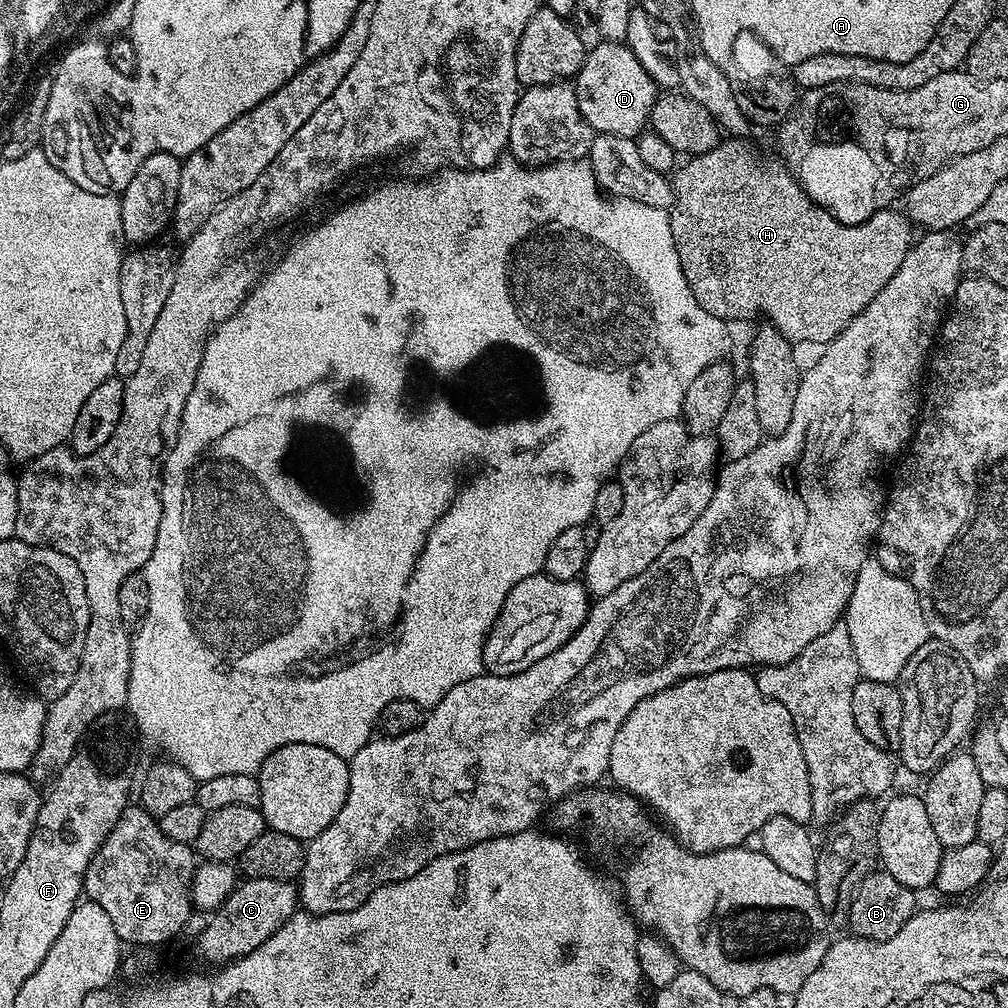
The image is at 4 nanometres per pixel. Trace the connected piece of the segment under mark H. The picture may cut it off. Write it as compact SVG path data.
M725 139L714 150L685 159L675 169L674 195L670 205L670 215L674 246L678 250L678 262L682 266L682 274L688 283L688 291L694 294L696 304L702 306L702 310L714 314L721 322L744 320L747 316L756 316L761 312L768 319L765 321L771 327L779 330L786 339L797 345L808 343L823 346L829 344L859 312L866 310L866 306L872 301L874 294L878 294L878 290L882 290L882 286L886 286L886 282L890 282L890 278L894 278L898 266L902 266L902 258L906 258L909 248L914 243L913 225L907 215L900 210L875 212L870 219L861 224L838 222L829 209L816 204L806 195L804 185L788 171L779 159L759 160L746 145L748 144L739 139Z

